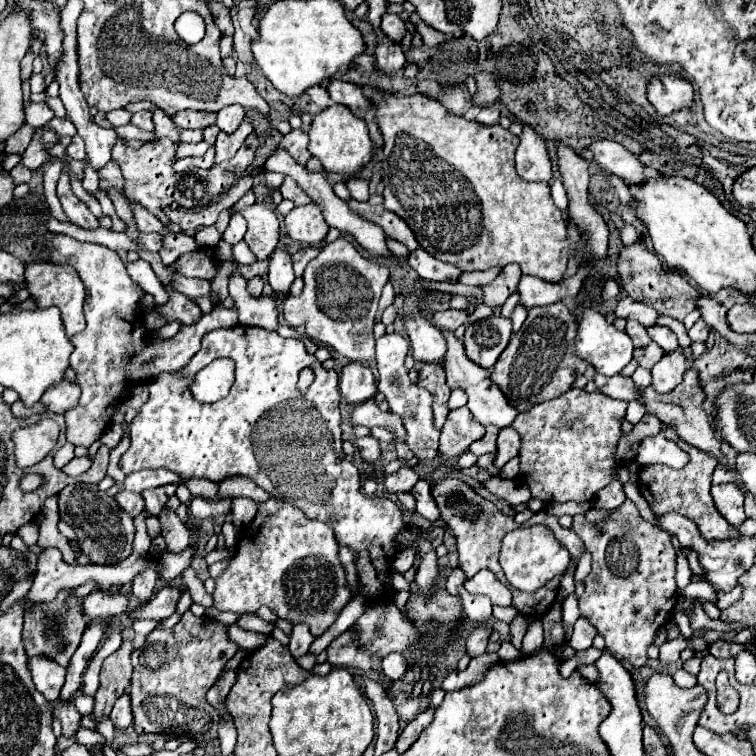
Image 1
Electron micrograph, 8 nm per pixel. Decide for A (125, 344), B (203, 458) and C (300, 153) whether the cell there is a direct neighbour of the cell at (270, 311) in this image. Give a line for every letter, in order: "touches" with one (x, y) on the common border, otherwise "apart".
A: touches (236, 315)
B: touches (257, 327)
C: apart

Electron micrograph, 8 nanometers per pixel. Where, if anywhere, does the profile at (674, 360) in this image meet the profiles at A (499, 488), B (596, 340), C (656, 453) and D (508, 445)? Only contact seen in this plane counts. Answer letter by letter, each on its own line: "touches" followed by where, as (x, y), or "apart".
A: apart
B: apart
C: apart
D: apart

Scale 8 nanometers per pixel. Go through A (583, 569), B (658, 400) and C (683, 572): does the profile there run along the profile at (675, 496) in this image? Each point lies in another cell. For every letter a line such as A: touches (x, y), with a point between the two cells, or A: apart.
A: apart
B: touches (691, 443)
C: apart

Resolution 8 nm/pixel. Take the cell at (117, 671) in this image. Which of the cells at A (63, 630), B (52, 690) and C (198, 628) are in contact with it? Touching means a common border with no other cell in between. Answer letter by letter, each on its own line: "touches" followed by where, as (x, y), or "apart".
A: apart
B: apart
C: touches (132, 671)

